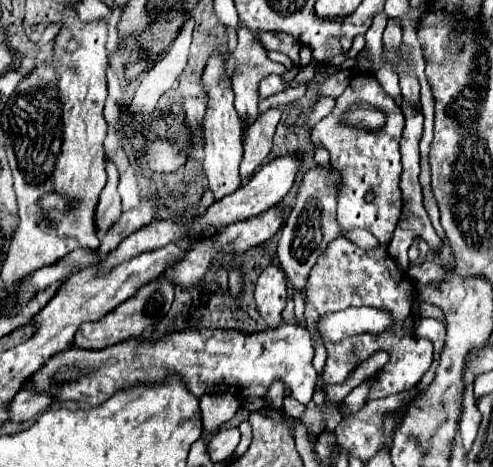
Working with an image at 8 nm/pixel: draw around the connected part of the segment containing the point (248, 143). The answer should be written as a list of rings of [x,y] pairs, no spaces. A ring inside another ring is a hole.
[[[267,109],[257,117],[257,121],[249,127],[245,133],[245,153],[241,161],[241,177],[251,177],[263,163],[263,159],[271,153],[275,127],[279,123],[281,111],[279,109]]]

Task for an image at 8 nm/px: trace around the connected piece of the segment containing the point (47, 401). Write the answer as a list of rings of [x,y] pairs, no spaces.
[[[19,391],[11,401],[11,415],[19,415],[23,419],[31,419],[43,413],[55,399],[51,395],[35,395],[35,391]]]

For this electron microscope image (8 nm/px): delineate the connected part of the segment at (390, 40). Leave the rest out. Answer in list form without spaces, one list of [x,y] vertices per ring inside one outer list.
[[[389,19],[387,27],[385,27],[383,45],[387,49],[399,49],[399,45],[401,45],[401,27],[399,27],[399,23],[395,19]]]

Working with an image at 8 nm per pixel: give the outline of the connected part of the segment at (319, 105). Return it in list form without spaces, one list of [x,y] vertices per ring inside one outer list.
[[[329,97],[319,99],[319,101],[313,105],[313,109],[311,109],[309,117],[307,117],[309,127],[313,127],[313,125],[315,125],[317,121],[321,121],[323,117],[327,117],[327,115],[331,113],[331,107],[335,107],[335,101],[333,101],[333,99],[329,99]]]

